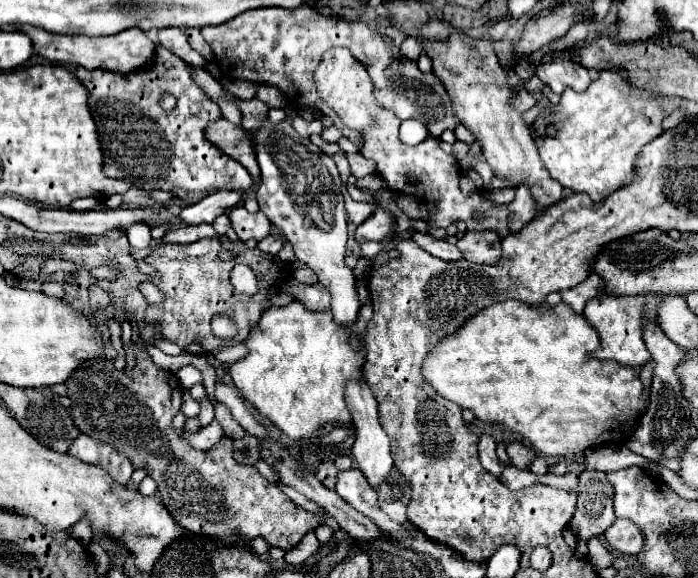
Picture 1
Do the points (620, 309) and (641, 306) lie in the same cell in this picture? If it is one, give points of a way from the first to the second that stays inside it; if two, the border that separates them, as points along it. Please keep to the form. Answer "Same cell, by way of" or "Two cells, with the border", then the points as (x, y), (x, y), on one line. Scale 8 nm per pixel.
Same cell, by way of (638, 305)

